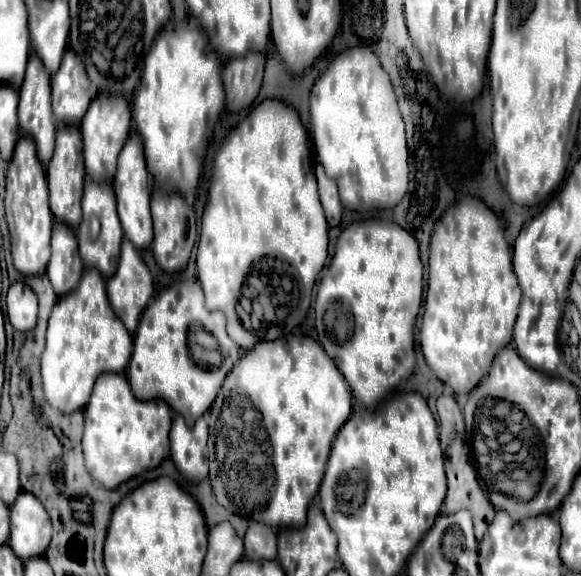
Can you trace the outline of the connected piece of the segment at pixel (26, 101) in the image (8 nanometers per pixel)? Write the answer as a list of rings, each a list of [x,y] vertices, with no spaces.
[[[31,54],[29,62],[27,62],[27,74],[25,74],[25,82],[19,90],[19,120],[21,120],[21,132],[31,136],[37,144],[37,156],[43,164],[47,164],[53,156],[53,148],[55,148],[55,130],[57,130],[57,122],[55,116],[51,112],[51,86],[49,86],[51,78],[47,74],[47,70],[43,68],[43,62]]]

